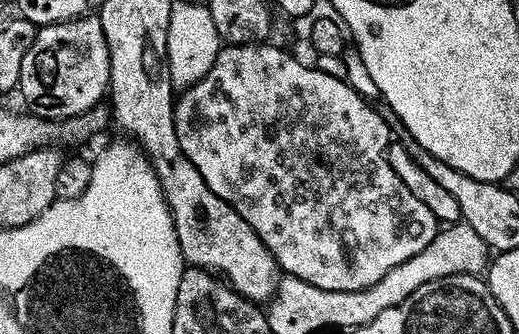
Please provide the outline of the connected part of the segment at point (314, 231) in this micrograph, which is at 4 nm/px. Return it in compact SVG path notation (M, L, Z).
M266 41L222 46L209 72L198 83L192 83L176 96L173 128L179 149L187 161L199 169L199 177L207 181L207 189L211 189L215 197L227 201L227 205L235 209L235 213L239 213L247 225L251 225L259 241L263 241L265 248L273 254L278 268L285 275L294 275L296 279L307 281L324 291L362 291L391 273L395 265L403 265L403 261L427 249L439 230L437 218L431 209L427 209L427 205L423 205L423 201L419 201L419 197L415 197L415 193L411 193L411 189L407 189L407 185L403 185L403 181L399 181L399 173L391 169L389 127L384 117L372 107L374 104L360 95L340 74L328 75L317 67L308 67L295 56L288 55L283 48L272 47L271 44Z

